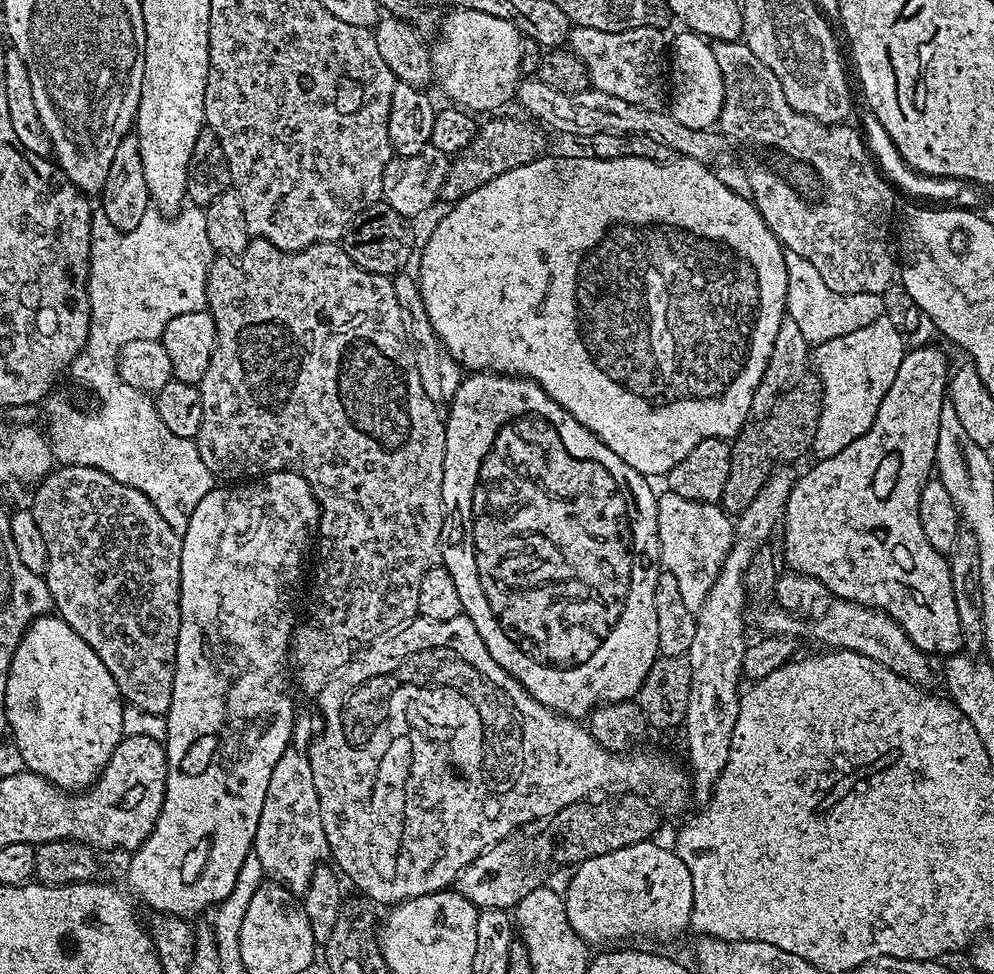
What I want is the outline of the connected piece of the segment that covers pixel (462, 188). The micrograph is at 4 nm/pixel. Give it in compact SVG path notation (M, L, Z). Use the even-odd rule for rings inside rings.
M500 116L488 118L488 120L479 125L474 134L474 142L466 146L451 157L446 174L446 182L440 191L440 200L446 202L455 202L466 198L478 186L486 186L498 174L506 174L506 170L514 170L518 166L526 166L530 162L540 159L545 155L548 140L545 129L537 126L535 123L527 122L523 124L520 120L515 120L512 116Z

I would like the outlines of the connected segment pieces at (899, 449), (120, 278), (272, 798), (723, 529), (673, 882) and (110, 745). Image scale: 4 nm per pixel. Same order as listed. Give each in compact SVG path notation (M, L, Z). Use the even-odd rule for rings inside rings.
M925 346L922 348L912 348L911 350L905 351L902 362L898 366L898 374L894 378L894 382L890 382L890 390L886 390L886 398L882 398L882 406L878 406L878 414L874 418L874 422L870 426L870 430L866 430L866 434L862 434L862 438L858 438L854 442L850 442L850 446L846 446L838 454L834 454L830 458L825 460L817 459L816 465L809 470L808 473L797 475L796 485L790 490L790 498L786 502L784 507L784 518L782 521L782 532L784 528L784 552L782 548L782 560L789 564L793 568L793 573L801 576L809 576L811 580L817 580L824 584L825 589L833 597L841 600L852 600L856 604L862 604L865 608L877 608L879 612L886 613L890 618L894 618L902 626L902 630L906 630L906 634L910 638L910 642L914 642L914 646L918 646L918 650L928 653L929 657L947 658L950 656L957 655L964 647L964 639L960 637L960 627L958 626L958 606L954 606L954 586L950 586L950 566L946 559L945 553L934 550L934 546L930 546L930 542L926 542L926 534L922 534L922 522L920 521L920 515L918 514L918 498L922 494L922 486L926 479L926 473L924 473L924 448L928 450L934 450L938 446L938 418L942 414L942 406L946 403L946 389L950 384L950 367L948 368L948 356L943 352L942 349L936 348L937 346Z
M154 206L148 207L142 214L142 222L129 232L118 229L103 214L93 215L90 226L90 258L88 259L88 297L90 298L90 326L88 337L82 350L74 358L70 369L80 384L85 384L100 399L96 412L83 412L75 408L68 400L52 394L43 401L42 416L48 419L46 435L52 448L52 459L57 465L77 464L100 468L110 478L118 478L118 482L134 486L154 502L158 514L170 522L175 532L183 534L190 522L190 514L206 494L214 487L214 477L206 470L206 462L202 462L202 454L198 454L195 440L178 438L178 434L170 434L170 430L158 418L155 399L142 390L134 390L134 386L126 386L118 374L116 361L126 342L135 340L160 340L166 330L166 322L170 318L178 318L178 314L205 311L206 282L208 266L213 255L210 238L206 238L206 214L200 206L185 206L169 218Z
M285 747L282 758L278 758L278 766L274 766L274 774L270 774L270 786L266 786L266 802L262 802L262 814L258 818L258 830L252 847L262 862L265 877L295 894L303 894L307 890L312 875L329 859L326 830L322 830L318 790L314 790L314 774L310 770L307 755L295 747Z
M667 490L657 495L656 509L659 563L663 571L674 574L674 579L678 581L678 591L681 592L686 606L697 613L706 602L706 594L710 594L710 586L714 586L722 570L722 562L726 562L726 554L730 554L732 549L733 517L720 504L694 502Z
M643 840L634 846L626 846L575 865L573 872L576 873L568 884L568 892L563 893L566 920L589 945L604 944L607 940L628 942L631 936L641 936L644 940L668 940L671 936L689 931L694 902L690 870L686 870L686 862L682 862L671 847L663 848L656 843Z
M59 615L39 616L28 627L6 673L6 702L2 706L11 739L22 750L27 771L45 776L66 792L91 788L110 762L110 754L114 754L118 742L125 737L122 726L125 705L110 670L102 666L102 658Z

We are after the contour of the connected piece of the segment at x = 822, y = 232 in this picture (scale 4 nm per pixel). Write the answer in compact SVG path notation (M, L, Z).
M716 42L712 44L714 54L718 58L718 70L722 70L722 78L724 79L724 105L722 106L722 114L718 121L718 128L725 137L728 136L732 140L737 140L740 144L761 144L764 148L777 148L780 152L785 152L792 159L792 162L803 162L816 173L819 183L828 187L828 201L825 204L807 204L805 197L797 192L795 187L787 179L783 180L776 172L756 172L749 171L750 186L752 187L751 200L755 204L756 209L762 214L762 218L766 222L766 226L773 234L780 239L785 249L793 251L794 254L800 254L802 258L806 258L807 262L818 270L822 276L822 281L826 282L826 286L838 294L862 294L863 292L876 292L883 294L886 289L894 283L894 277L898 272L898 264L894 259L894 252L888 249L888 236L880 229L880 223L888 224L892 220L892 207L896 204L897 193L894 191L893 185L882 175L879 167L874 163L868 145L862 135L859 127L851 128L851 123L843 124L819 124L814 118L810 118L806 114L796 112L790 106L790 102L786 102L786 94L782 94L782 82L778 82L778 78L774 75L774 70L770 70L770 66L766 66L766 62L762 62L762 58L758 58L758 54L754 54L754 50L750 50L747 44L743 42Z

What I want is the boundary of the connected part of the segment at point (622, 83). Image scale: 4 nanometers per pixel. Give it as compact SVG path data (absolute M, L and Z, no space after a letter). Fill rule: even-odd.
M593 28L571 29L570 51L583 62L588 71L588 82L591 87L602 90L606 94L614 94L614 98L622 98L625 102L630 102L634 106L646 106L646 110L661 110L666 104L666 40L664 44L665 33L659 28L631 28L621 32L607 32L606 30L594 30Z

